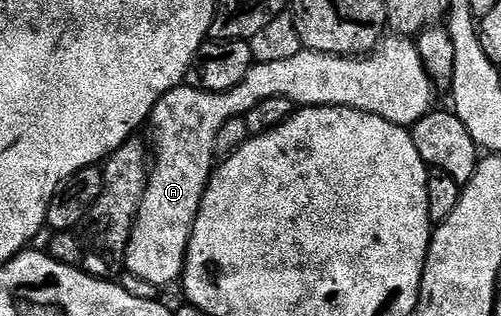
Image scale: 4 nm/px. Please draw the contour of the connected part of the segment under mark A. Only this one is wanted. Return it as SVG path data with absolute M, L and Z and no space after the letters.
M408 36L385 37L371 54L363 56L320 54L316 50L301 48L298 56L290 56L290 60L256 62L250 68L250 72L246 72L246 80L242 80L242 84L217 94L195 90L187 84L175 86L158 100L158 104L152 110L150 127L152 126L151 145L154 147L154 157L150 162L148 183L138 208L138 216L130 232L130 244L126 248L124 265L127 273L139 276L140 279L161 288L167 288L171 282L181 281L194 220L198 216L202 196L206 192L208 182L212 178L214 163L217 161L214 140L218 137L222 124L226 124L232 118L243 118L246 112L250 112L250 108L254 108L254 104L262 104L262 100L270 100L272 96L286 96L300 108L345 106L370 112L374 116L382 116L382 120L390 120L390 124L411 128L422 115L433 109L432 94L434 95L432 77L422 64L422 56L418 56L415 41Z

